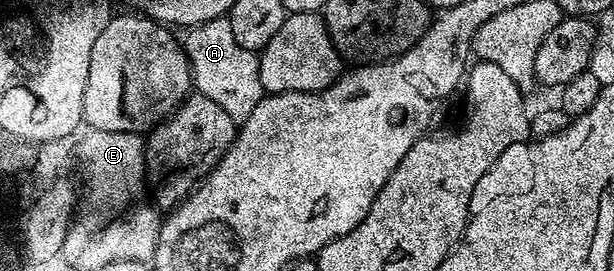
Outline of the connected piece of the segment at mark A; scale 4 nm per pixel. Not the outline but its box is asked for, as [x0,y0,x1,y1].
[183,16,266,121]

